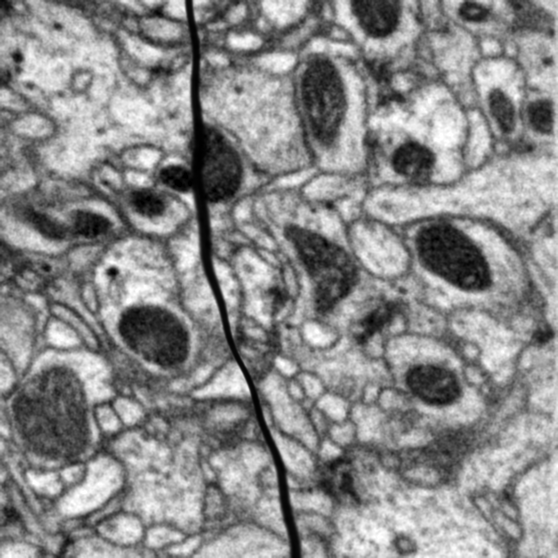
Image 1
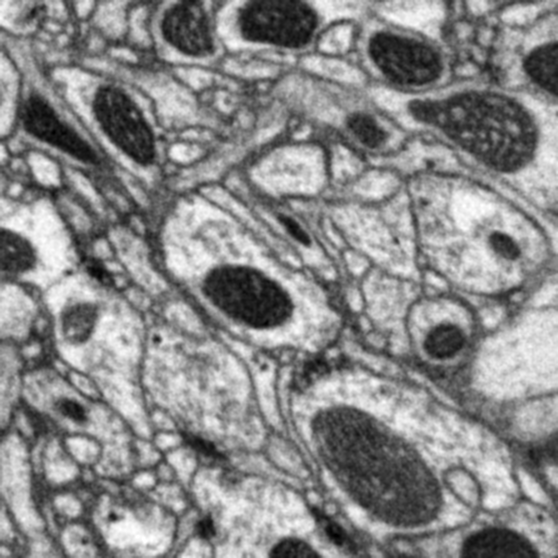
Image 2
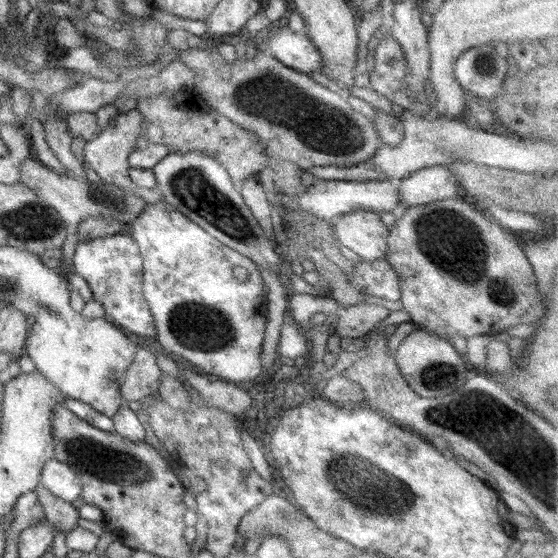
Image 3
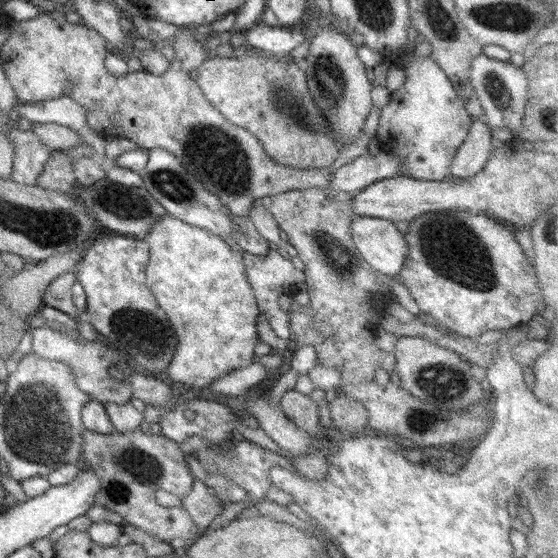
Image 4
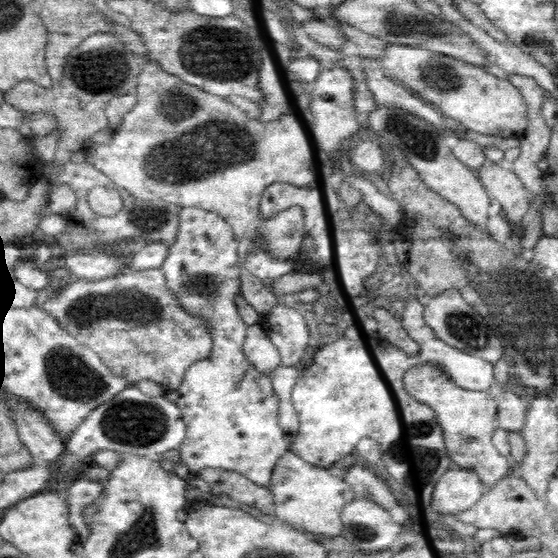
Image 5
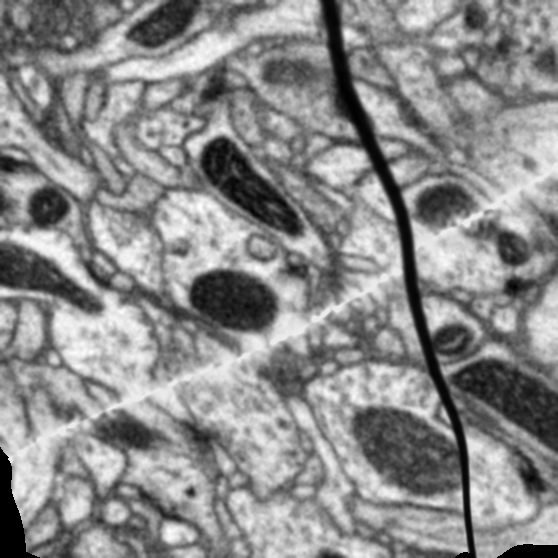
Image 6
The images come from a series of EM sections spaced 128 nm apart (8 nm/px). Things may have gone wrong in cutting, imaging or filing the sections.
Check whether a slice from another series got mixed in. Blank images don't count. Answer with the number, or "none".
5

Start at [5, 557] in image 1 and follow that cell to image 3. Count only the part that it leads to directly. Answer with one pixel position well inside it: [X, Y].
[33, 543]

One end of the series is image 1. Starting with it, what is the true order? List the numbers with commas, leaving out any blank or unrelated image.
1, 4, 3, 6, 2

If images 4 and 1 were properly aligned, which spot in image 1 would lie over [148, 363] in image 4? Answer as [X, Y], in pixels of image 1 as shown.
[157, 362]

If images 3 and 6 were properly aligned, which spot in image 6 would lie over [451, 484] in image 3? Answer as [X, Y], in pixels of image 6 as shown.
[474, 448]

